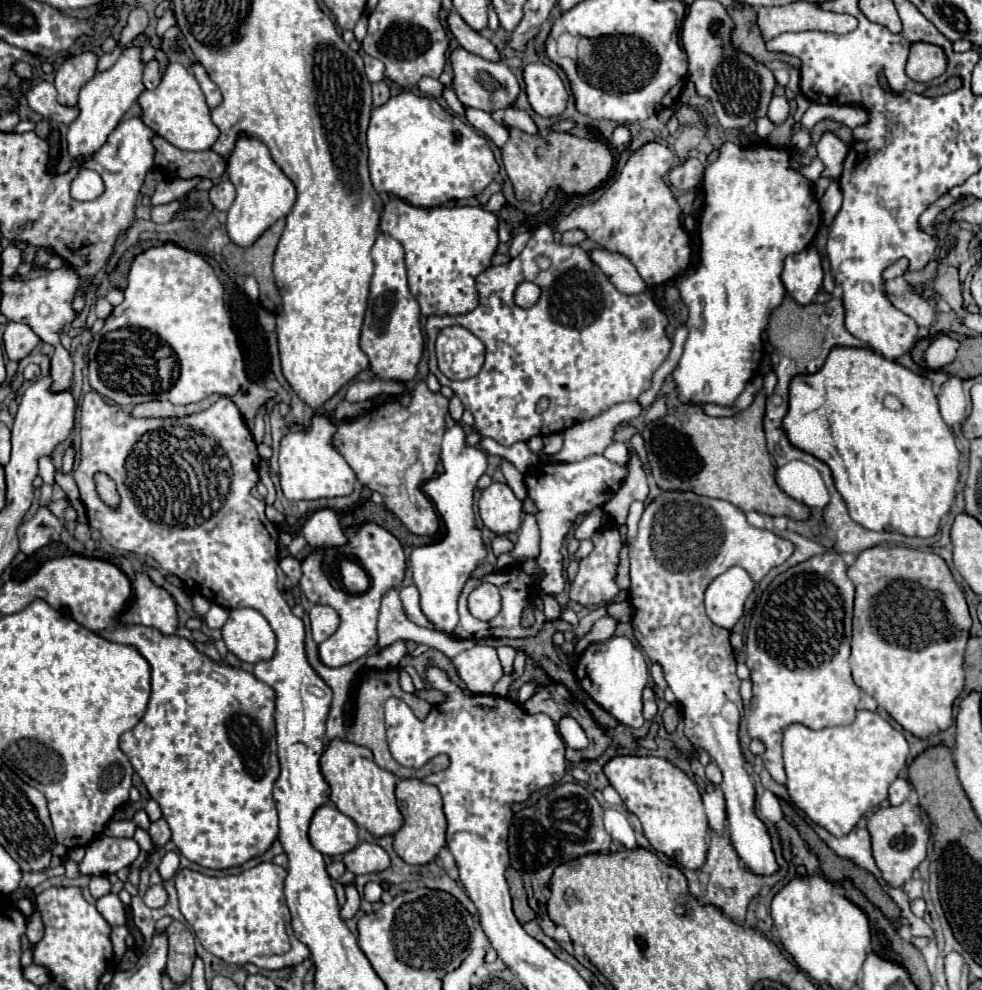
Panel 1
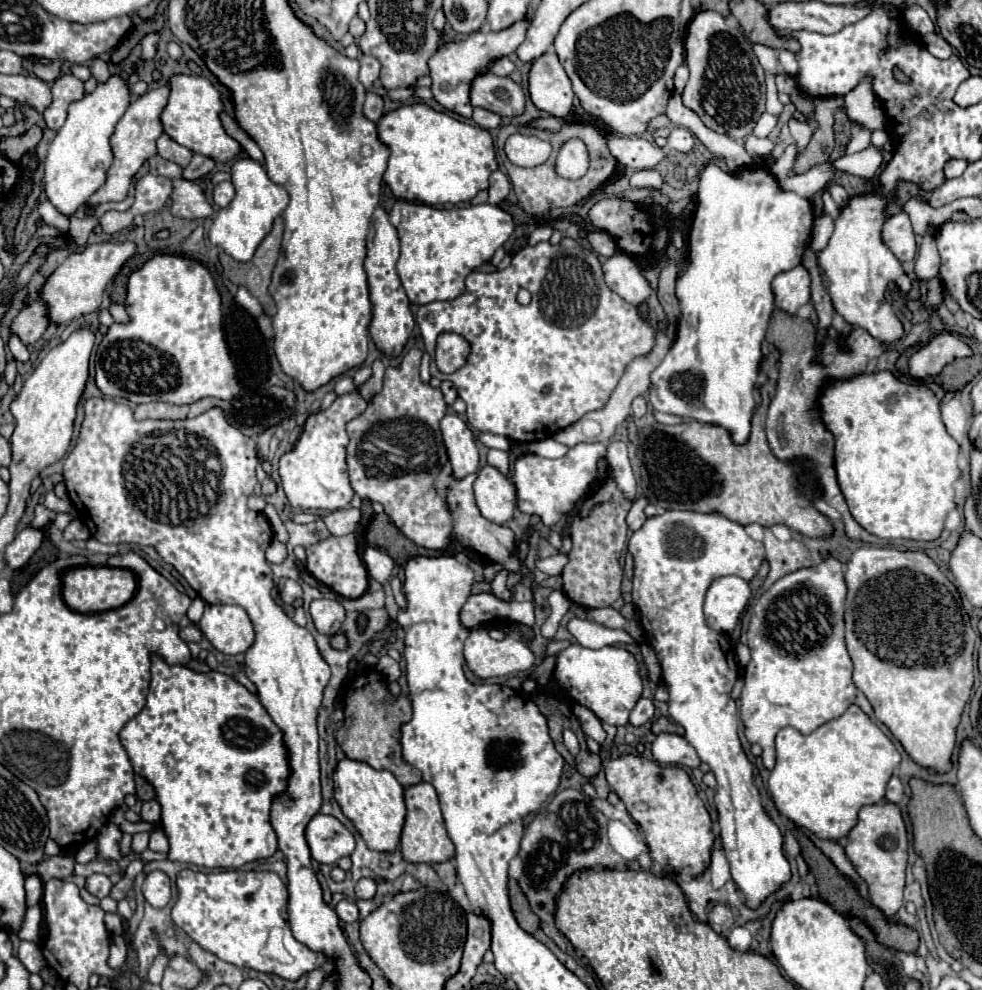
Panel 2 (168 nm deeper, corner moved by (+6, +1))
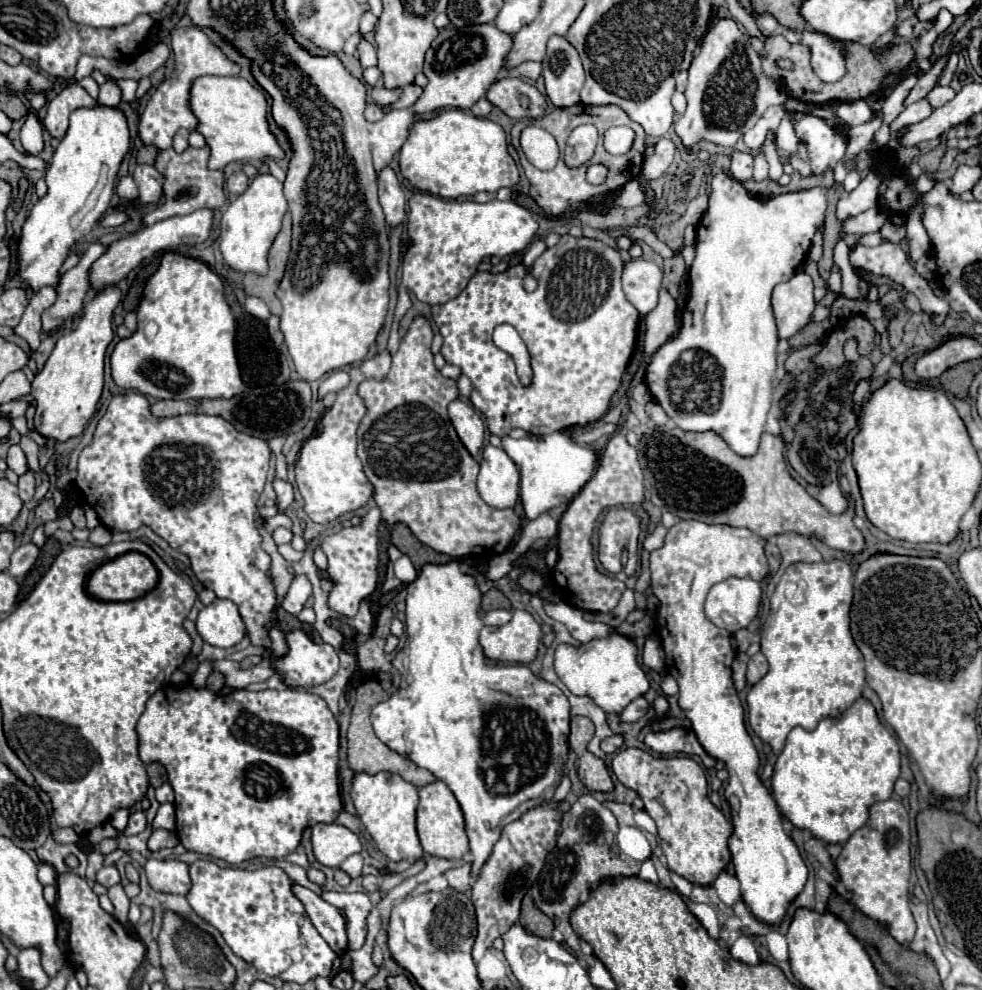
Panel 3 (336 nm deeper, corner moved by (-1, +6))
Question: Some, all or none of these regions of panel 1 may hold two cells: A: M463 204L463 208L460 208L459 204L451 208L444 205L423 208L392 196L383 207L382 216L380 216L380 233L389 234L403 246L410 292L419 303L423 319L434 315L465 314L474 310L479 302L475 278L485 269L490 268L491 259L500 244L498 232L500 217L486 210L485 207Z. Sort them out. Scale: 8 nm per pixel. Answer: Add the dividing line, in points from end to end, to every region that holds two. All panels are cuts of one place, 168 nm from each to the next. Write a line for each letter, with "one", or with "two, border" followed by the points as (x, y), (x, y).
A: one

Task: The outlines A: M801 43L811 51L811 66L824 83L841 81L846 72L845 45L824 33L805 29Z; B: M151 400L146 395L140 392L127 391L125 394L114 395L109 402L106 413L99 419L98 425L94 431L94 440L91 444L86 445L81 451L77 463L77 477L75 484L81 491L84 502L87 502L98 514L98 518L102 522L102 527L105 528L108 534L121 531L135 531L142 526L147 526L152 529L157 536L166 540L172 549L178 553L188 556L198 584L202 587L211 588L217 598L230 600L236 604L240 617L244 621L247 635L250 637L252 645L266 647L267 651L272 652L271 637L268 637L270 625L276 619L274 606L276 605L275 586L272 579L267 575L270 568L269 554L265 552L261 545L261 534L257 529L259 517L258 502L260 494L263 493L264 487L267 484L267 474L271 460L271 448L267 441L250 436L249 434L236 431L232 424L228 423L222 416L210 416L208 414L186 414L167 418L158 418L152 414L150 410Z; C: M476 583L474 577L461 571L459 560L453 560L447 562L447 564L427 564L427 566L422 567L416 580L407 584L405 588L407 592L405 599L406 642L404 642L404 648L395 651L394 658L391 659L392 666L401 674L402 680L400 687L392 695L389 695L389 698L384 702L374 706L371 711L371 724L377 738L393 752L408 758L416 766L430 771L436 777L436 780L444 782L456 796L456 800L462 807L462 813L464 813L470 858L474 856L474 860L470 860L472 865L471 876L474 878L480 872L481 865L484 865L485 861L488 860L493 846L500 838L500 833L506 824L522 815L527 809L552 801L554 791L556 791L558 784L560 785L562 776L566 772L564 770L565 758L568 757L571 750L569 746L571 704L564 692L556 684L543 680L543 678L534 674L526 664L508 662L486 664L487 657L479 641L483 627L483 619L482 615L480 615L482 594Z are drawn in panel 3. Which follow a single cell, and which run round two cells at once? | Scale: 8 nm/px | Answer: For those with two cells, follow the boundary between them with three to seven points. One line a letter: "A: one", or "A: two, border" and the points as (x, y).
A: one
B: one
C: one

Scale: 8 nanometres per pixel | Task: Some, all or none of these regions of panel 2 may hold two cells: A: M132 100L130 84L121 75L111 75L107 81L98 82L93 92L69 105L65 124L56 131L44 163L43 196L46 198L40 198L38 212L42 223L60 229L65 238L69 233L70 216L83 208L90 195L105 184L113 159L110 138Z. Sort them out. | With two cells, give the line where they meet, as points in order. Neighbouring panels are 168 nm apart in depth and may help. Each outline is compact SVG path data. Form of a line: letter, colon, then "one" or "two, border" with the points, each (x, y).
A: two, border (46, 197), (57, 209), (68, 218)

